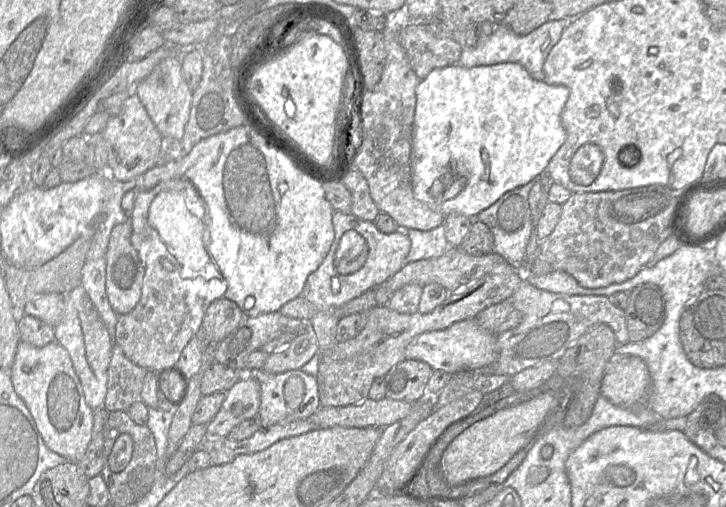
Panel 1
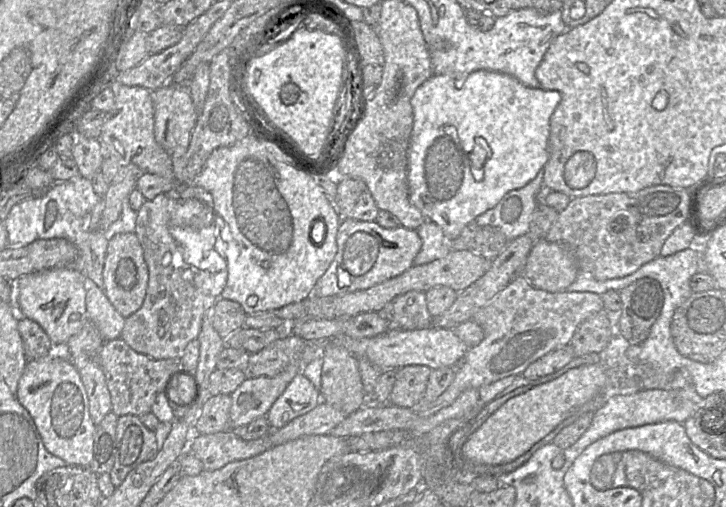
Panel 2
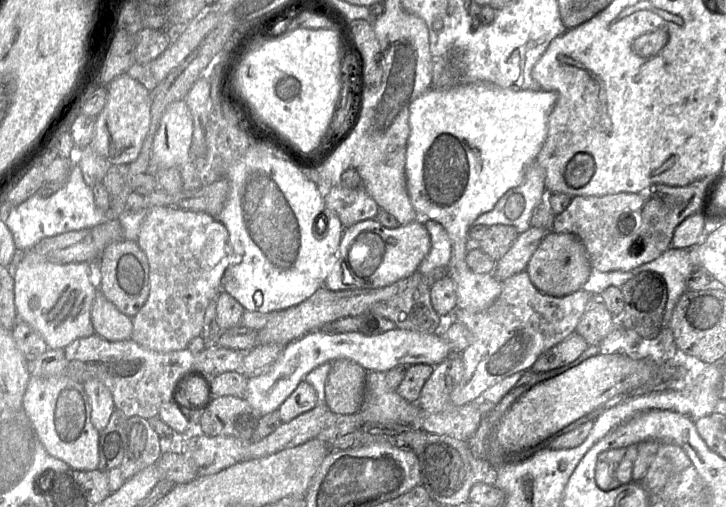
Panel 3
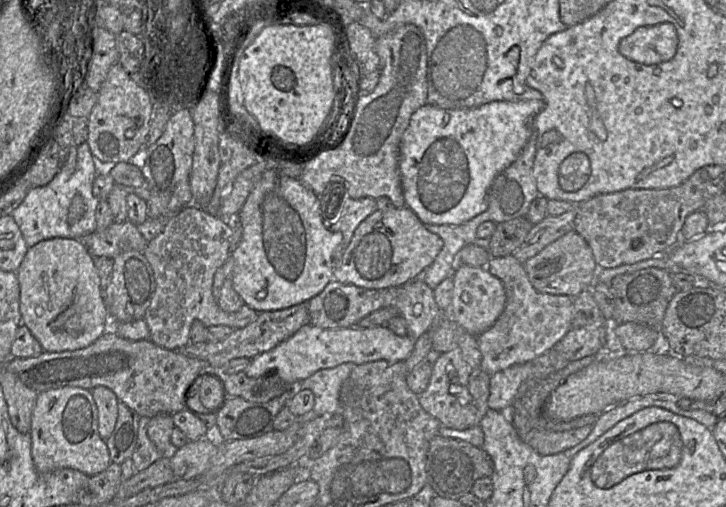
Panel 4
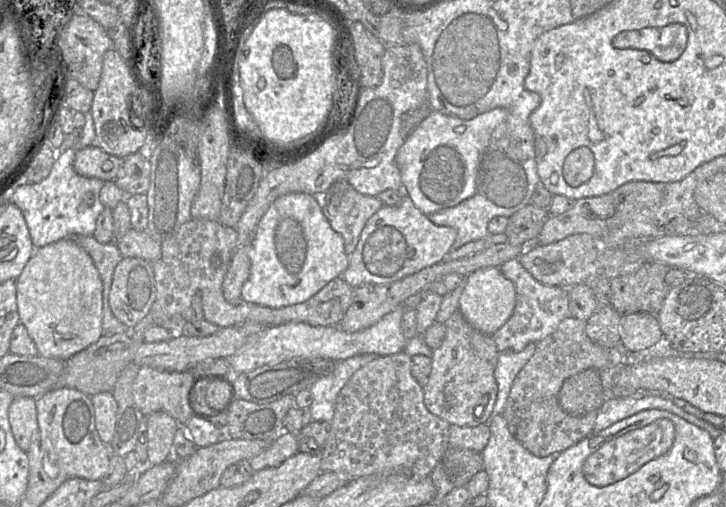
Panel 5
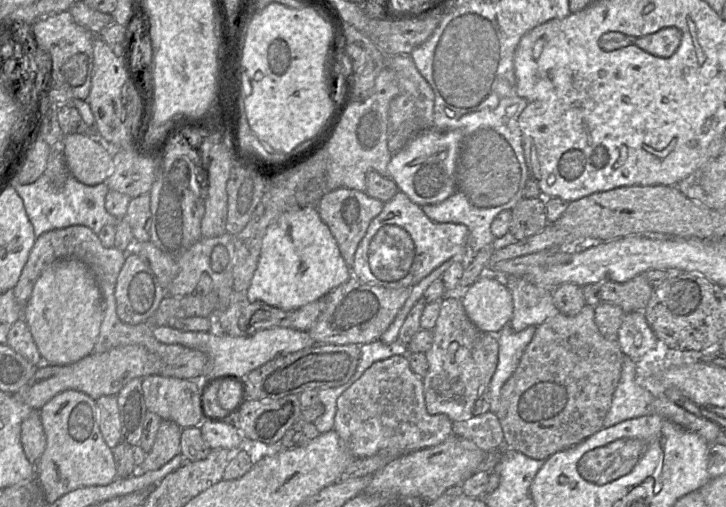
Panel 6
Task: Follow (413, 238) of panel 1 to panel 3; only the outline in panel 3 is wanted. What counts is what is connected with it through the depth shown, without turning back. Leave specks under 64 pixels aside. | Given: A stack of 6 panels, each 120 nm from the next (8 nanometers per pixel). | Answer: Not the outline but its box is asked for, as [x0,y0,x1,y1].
[418,220,451,276]

